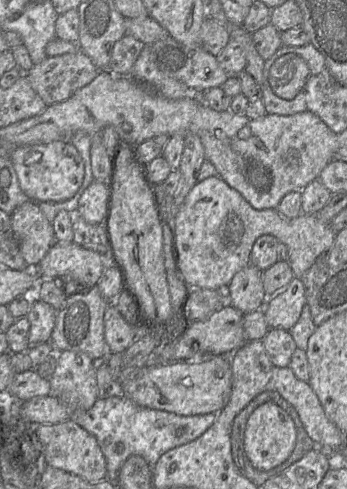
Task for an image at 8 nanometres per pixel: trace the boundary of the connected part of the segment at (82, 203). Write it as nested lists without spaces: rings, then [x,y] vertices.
[[[94,179],[81,195],[74,215],[80,216],[89,224],[103,225],[107,211],[106,194],[107,185]]]

